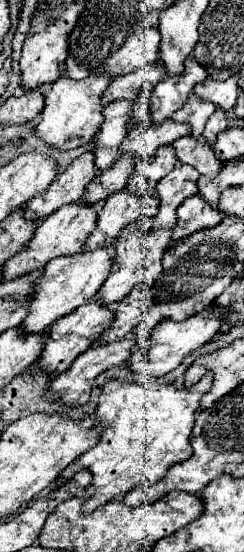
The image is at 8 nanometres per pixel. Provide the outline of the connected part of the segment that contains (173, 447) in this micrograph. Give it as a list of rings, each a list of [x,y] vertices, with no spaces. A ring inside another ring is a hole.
[[[206,373],[194,387],[176,389],[174,385],[142,387],[140,383],[108,381],[100,393],[96,407],[96,425],[102,427],[102,435],[86,455],[68,465],[58,487],[72,479],[76,471],[90,471],[92,483],[86,489],[88,499],[82,505],[82,513],[92,513],[100,505],[126,495],[136,485],[152,485],[164,479],[166,471],[174,463],[182,463],[192,455],[190,433],[194,427],[200,399],[212,387],[212,375]]]

